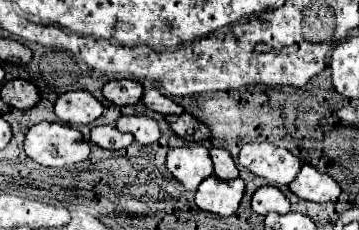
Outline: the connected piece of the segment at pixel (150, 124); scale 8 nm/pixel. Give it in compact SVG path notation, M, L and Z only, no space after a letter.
M123 115L115 127L119 131L127 131L135 137L137 143L155 143L159 137L161 137L161 131L159 131L159 125L155 119L147 117L147 115Z

